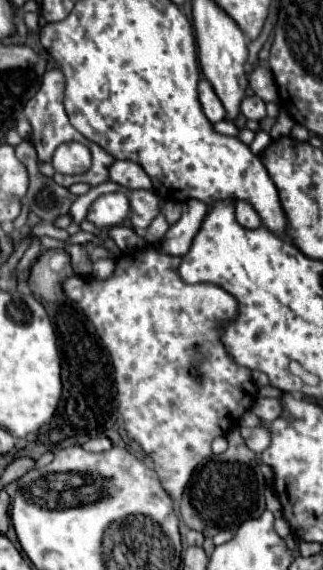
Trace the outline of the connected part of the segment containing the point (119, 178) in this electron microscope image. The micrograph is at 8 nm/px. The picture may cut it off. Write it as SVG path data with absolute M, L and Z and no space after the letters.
M114 161L114 165L110 167L110 181L118 183L118 185L124 185L130 191L134 191L134 189L152 189L150 177L134 161Z

